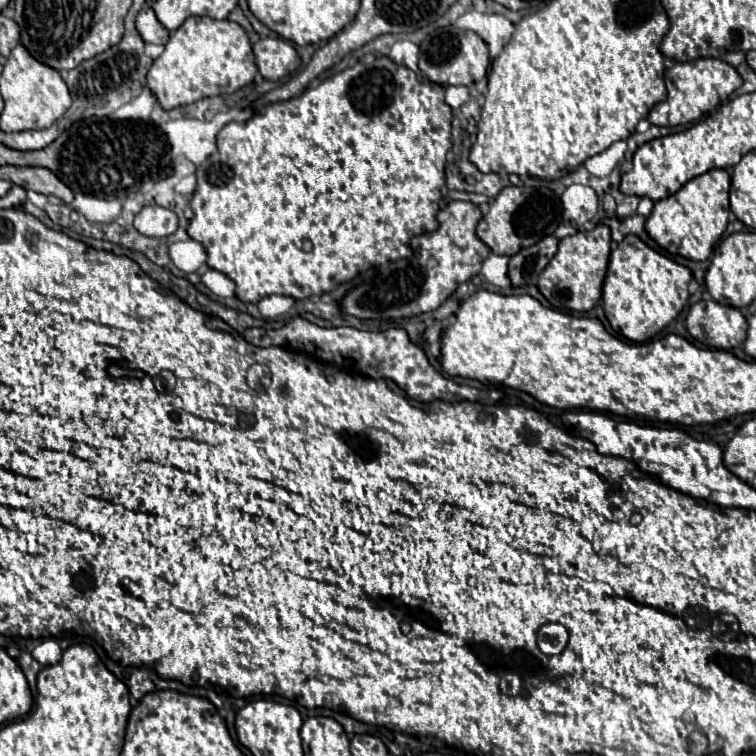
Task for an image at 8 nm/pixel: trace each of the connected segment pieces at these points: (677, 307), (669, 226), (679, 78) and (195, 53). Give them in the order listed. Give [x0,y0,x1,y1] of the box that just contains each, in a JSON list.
[[604,236,690,342],[646,168,730,260],[648,58,742,126],[148,16,258,110]]

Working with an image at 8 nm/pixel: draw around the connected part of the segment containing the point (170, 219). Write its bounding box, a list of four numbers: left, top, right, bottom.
[134,206,178,236]

